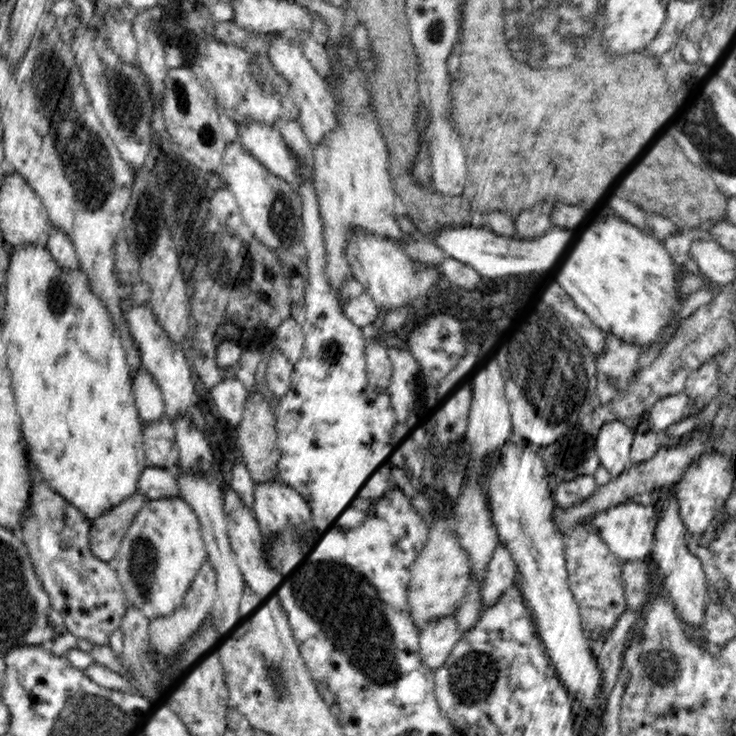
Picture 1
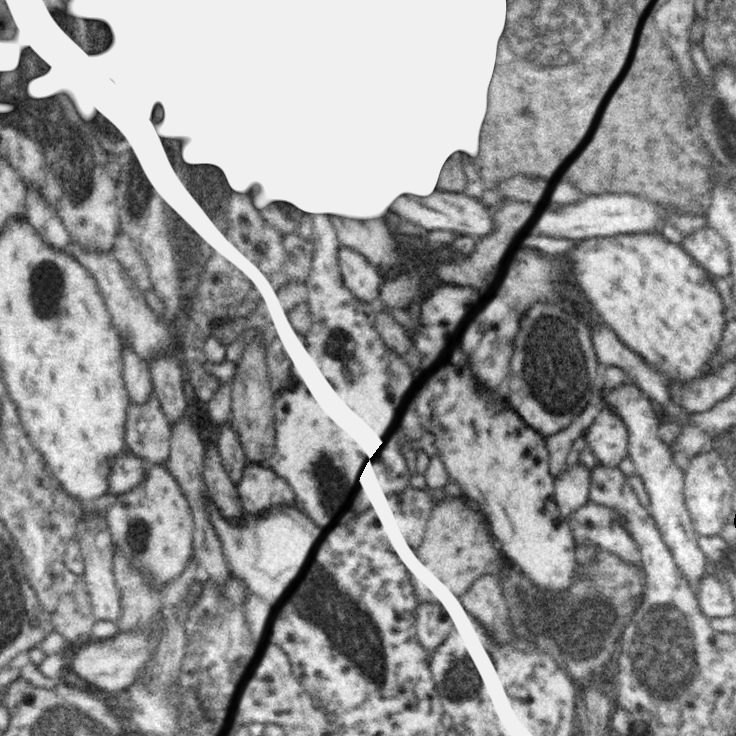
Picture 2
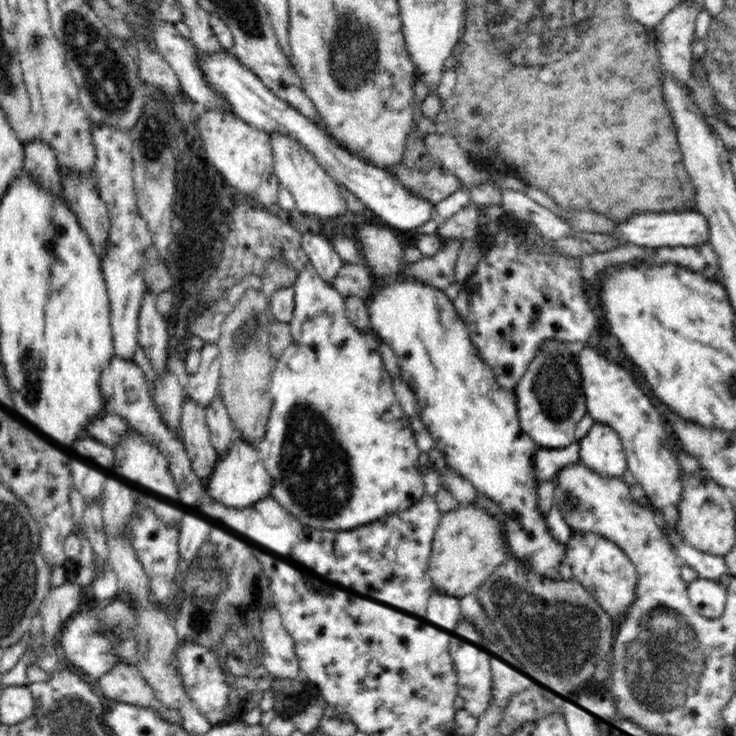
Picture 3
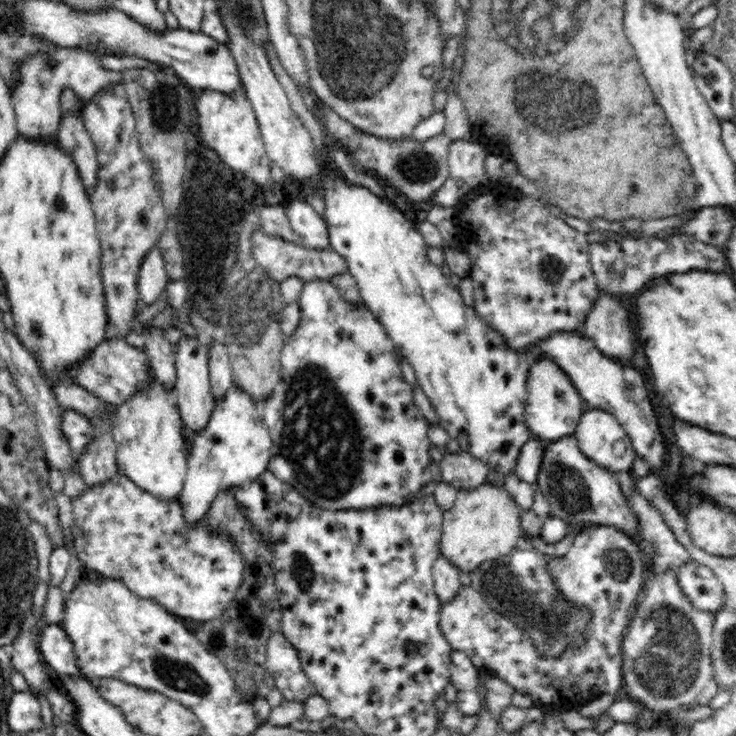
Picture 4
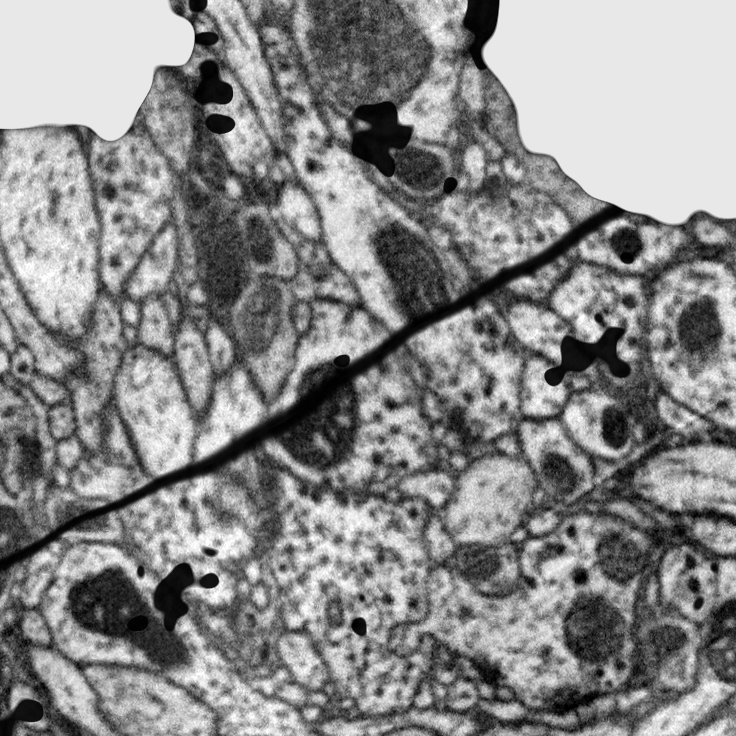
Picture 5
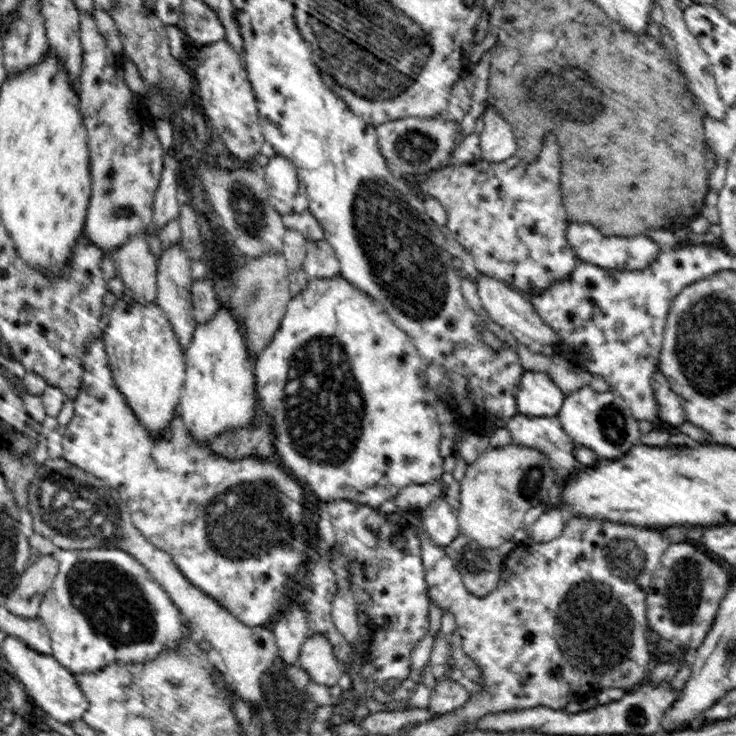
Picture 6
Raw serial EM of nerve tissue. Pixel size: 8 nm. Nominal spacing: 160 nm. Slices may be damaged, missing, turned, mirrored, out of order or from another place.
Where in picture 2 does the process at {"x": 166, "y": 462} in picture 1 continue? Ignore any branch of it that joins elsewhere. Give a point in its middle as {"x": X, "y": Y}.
{"x": 148, "y": 434}

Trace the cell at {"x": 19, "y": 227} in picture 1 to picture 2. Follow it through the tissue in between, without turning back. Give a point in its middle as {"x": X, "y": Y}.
{"x": 0, "y": 195}

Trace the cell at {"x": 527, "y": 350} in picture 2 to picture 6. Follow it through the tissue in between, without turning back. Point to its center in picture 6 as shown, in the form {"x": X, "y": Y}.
{"x": 537, "y": 396}

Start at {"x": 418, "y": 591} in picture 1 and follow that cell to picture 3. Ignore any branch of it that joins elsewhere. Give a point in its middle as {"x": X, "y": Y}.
{"x": 469, "y": 547}

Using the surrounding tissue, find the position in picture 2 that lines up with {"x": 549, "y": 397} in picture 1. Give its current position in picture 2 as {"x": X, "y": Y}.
{"x": 555, "y": 392}

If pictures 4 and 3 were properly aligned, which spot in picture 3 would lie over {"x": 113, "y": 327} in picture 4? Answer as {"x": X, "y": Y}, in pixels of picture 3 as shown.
{"x": 108, "y": 335}

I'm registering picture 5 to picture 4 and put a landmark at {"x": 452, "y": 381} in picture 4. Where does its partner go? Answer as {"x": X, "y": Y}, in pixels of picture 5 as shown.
{"x": 445, "y": 369}

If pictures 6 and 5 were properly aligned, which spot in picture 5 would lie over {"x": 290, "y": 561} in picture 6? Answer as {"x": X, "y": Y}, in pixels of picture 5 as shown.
{"x": 282, "y": 547}

